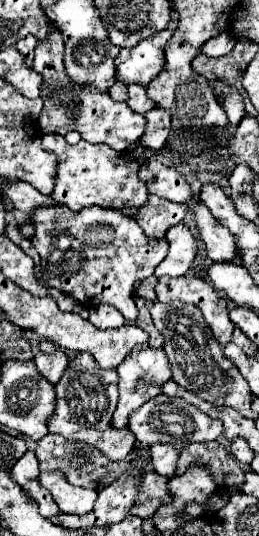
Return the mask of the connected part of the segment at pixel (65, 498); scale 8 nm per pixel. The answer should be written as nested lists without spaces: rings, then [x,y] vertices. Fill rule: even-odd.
[[[62,470],[40,472],[38,482],[50,490],[54,502],[64,514],[88,514],[96,502],[96,490],[72,486]]]

